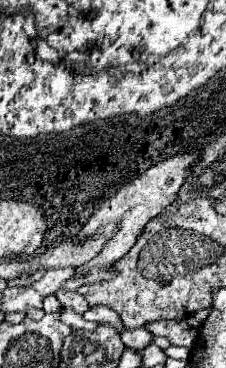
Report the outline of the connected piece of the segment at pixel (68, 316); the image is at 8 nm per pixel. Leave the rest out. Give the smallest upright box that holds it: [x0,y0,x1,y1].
[61,308,99,330]

